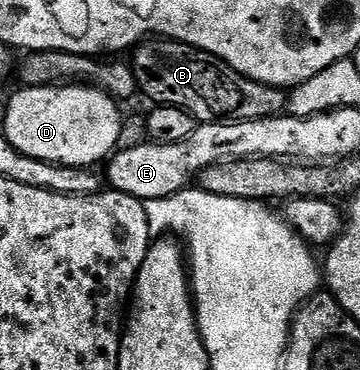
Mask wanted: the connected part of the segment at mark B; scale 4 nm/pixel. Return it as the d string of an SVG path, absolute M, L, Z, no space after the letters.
M154 36L133 47L133 54L134 76L141 91L151 98L151 103L179 106L193 114L199 123L273 118L287 109L287 95L279 87L265 86L244 77L220 56L196 48L190 42Z

